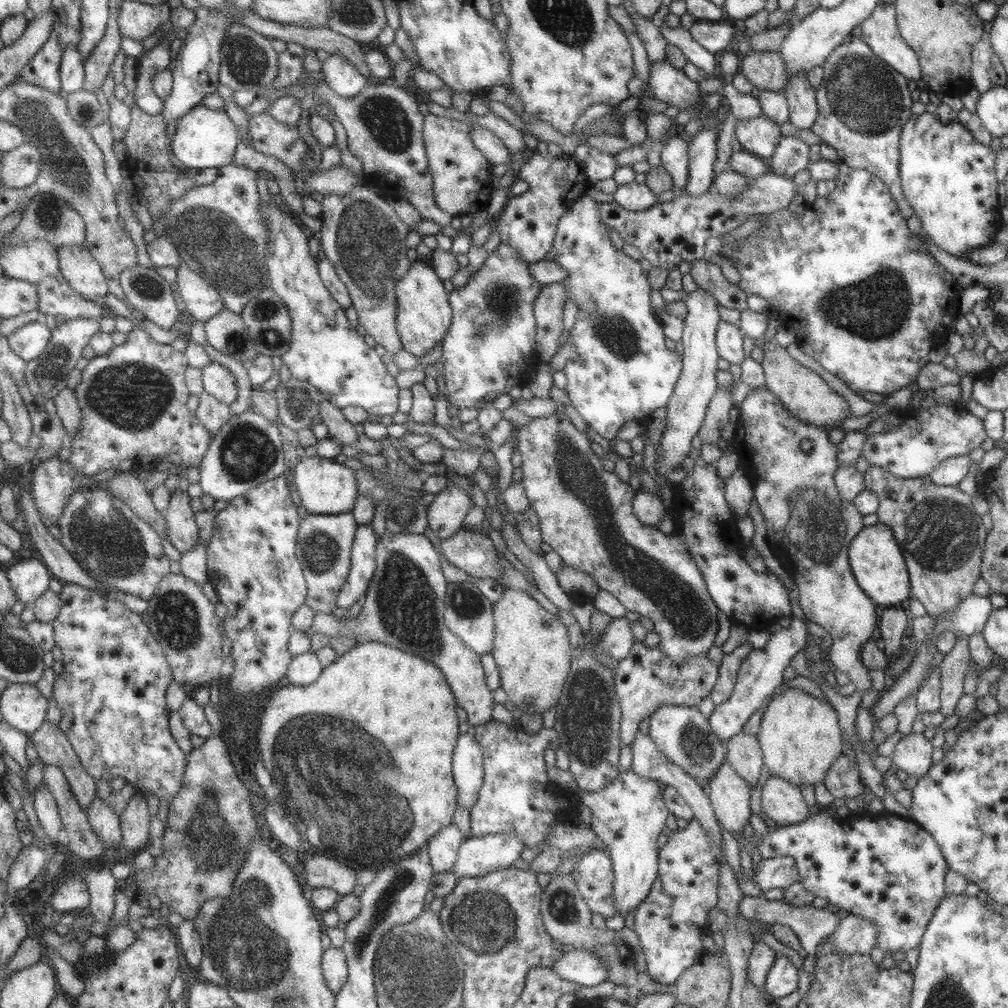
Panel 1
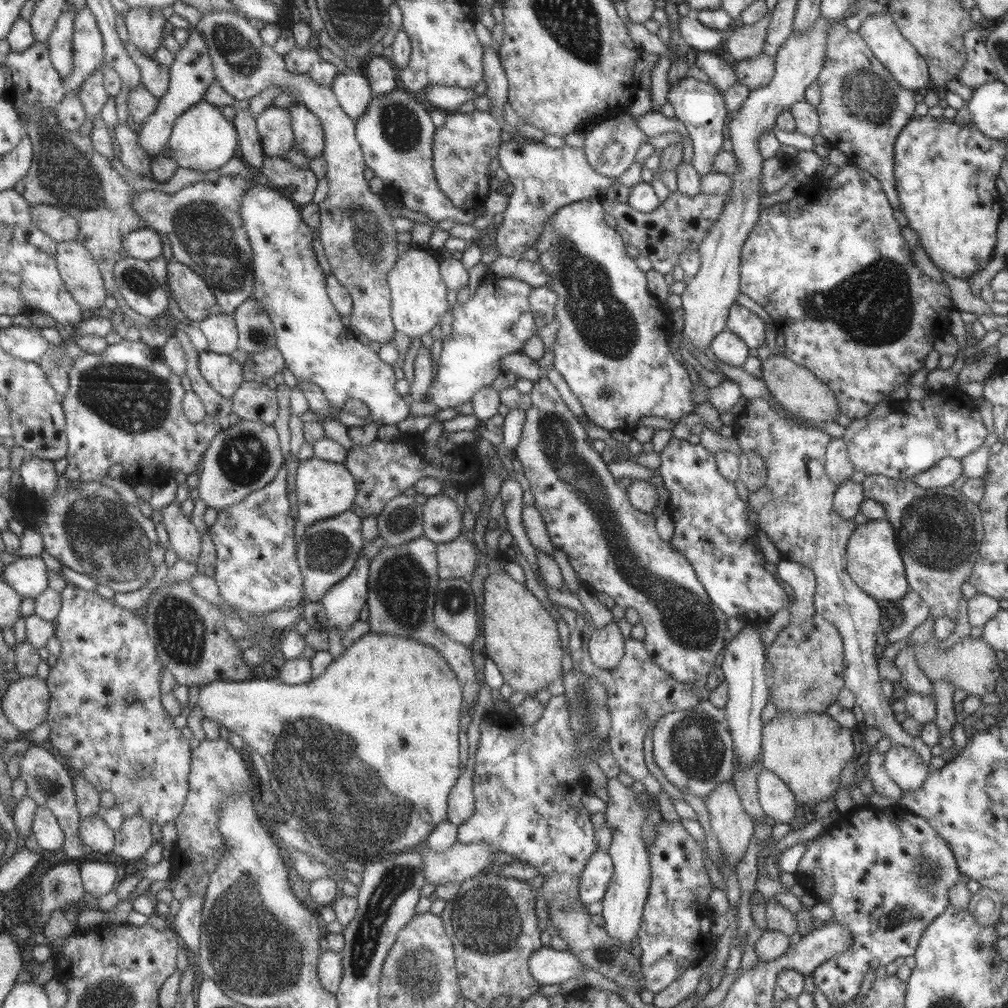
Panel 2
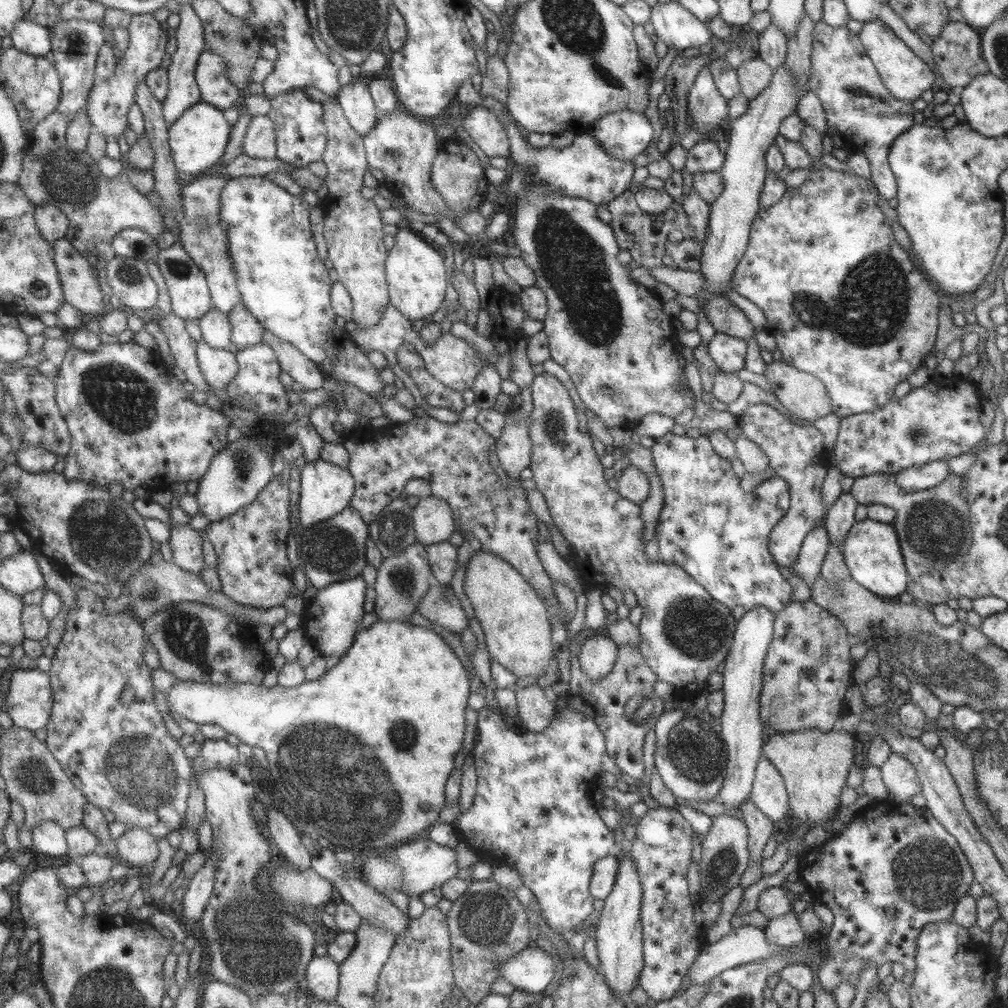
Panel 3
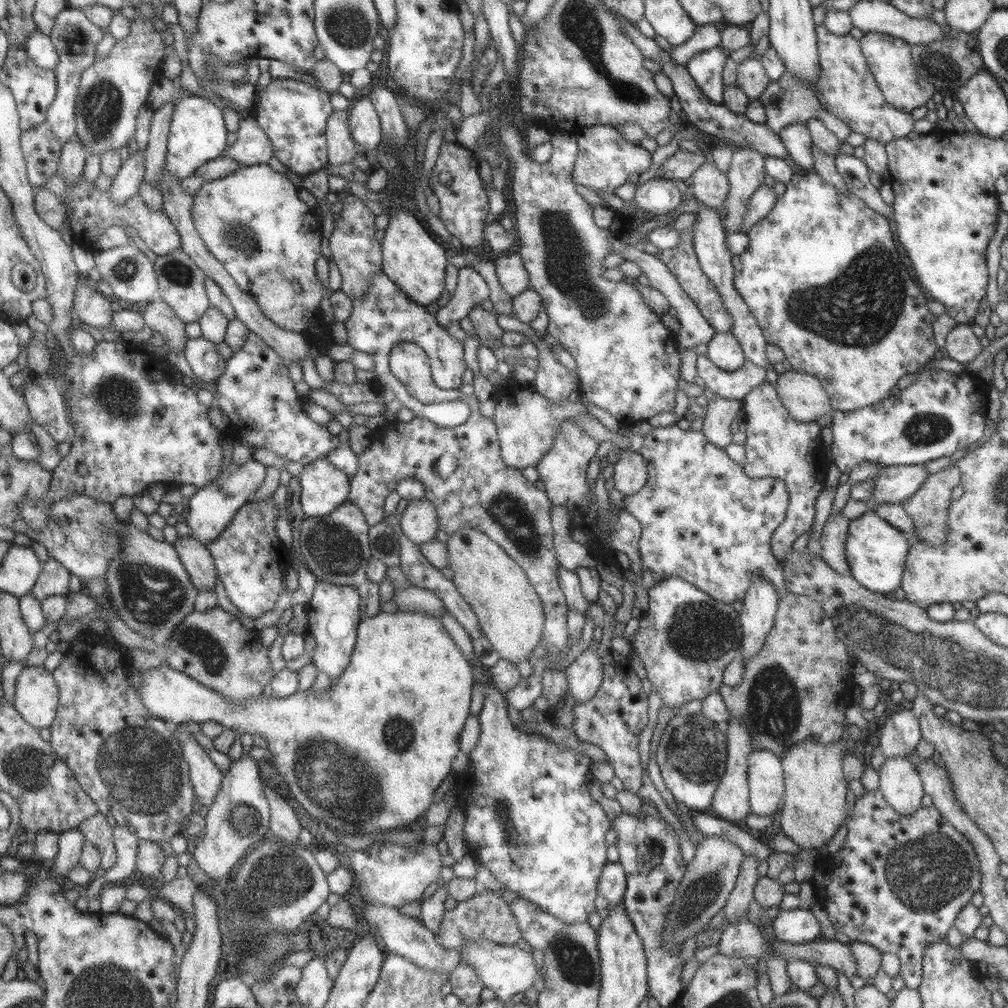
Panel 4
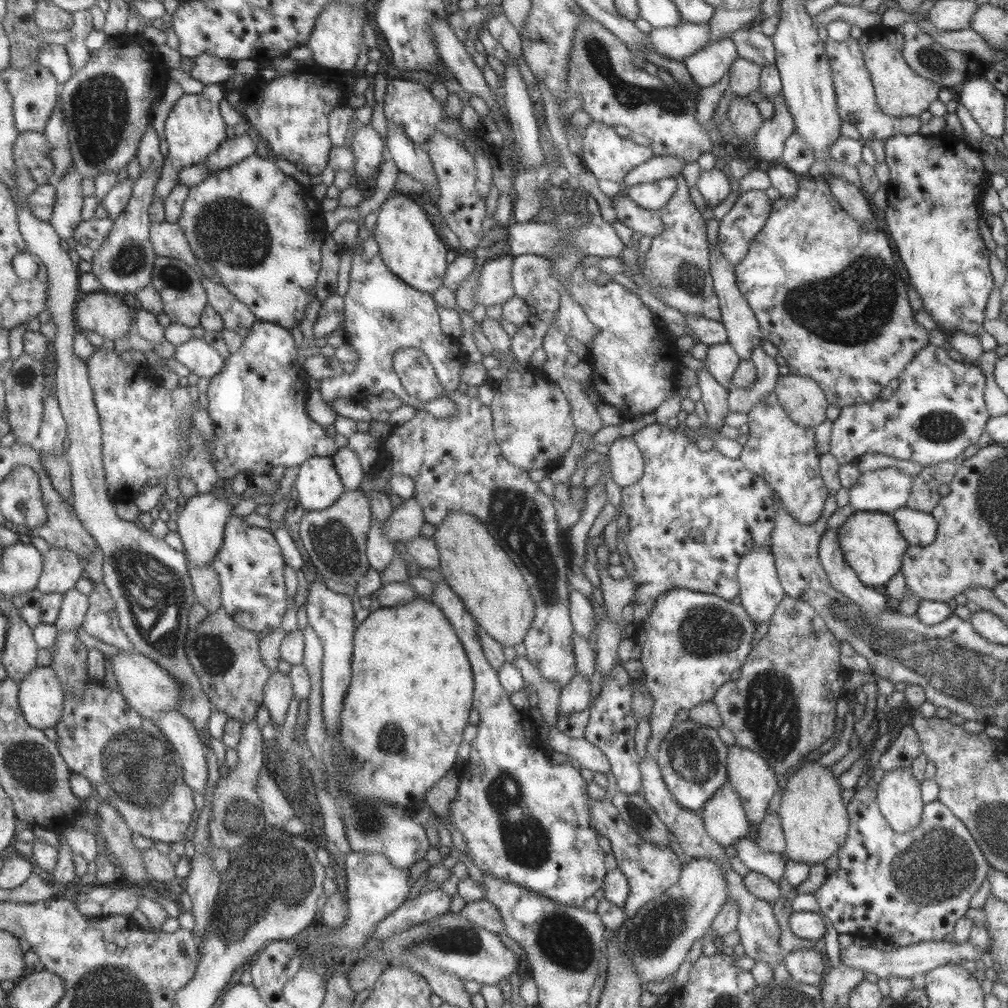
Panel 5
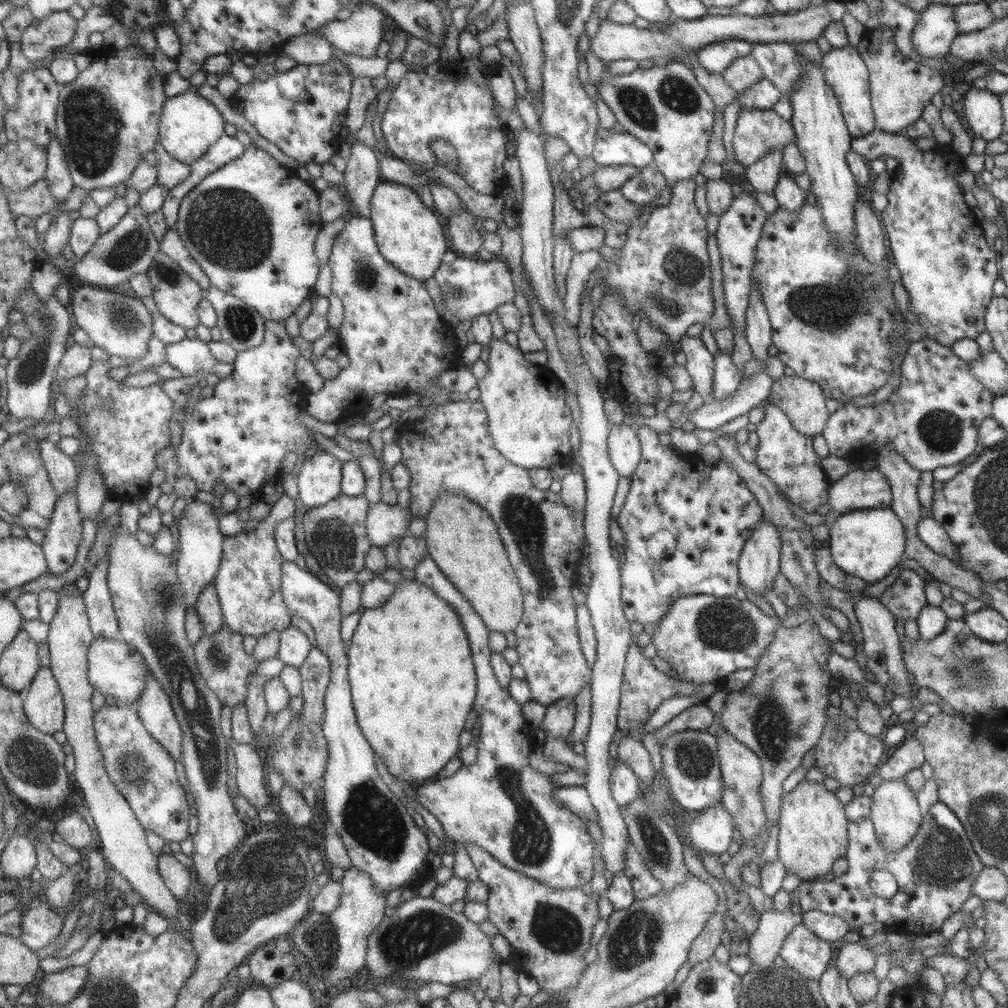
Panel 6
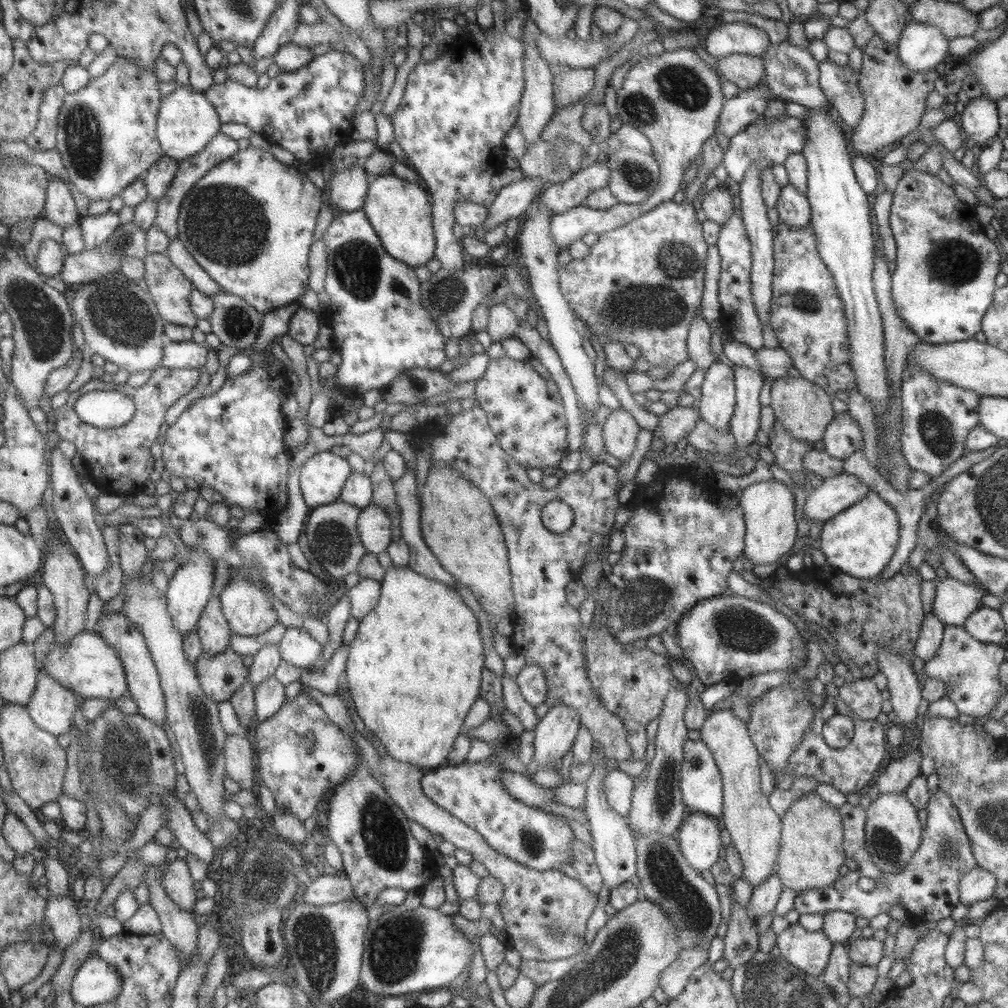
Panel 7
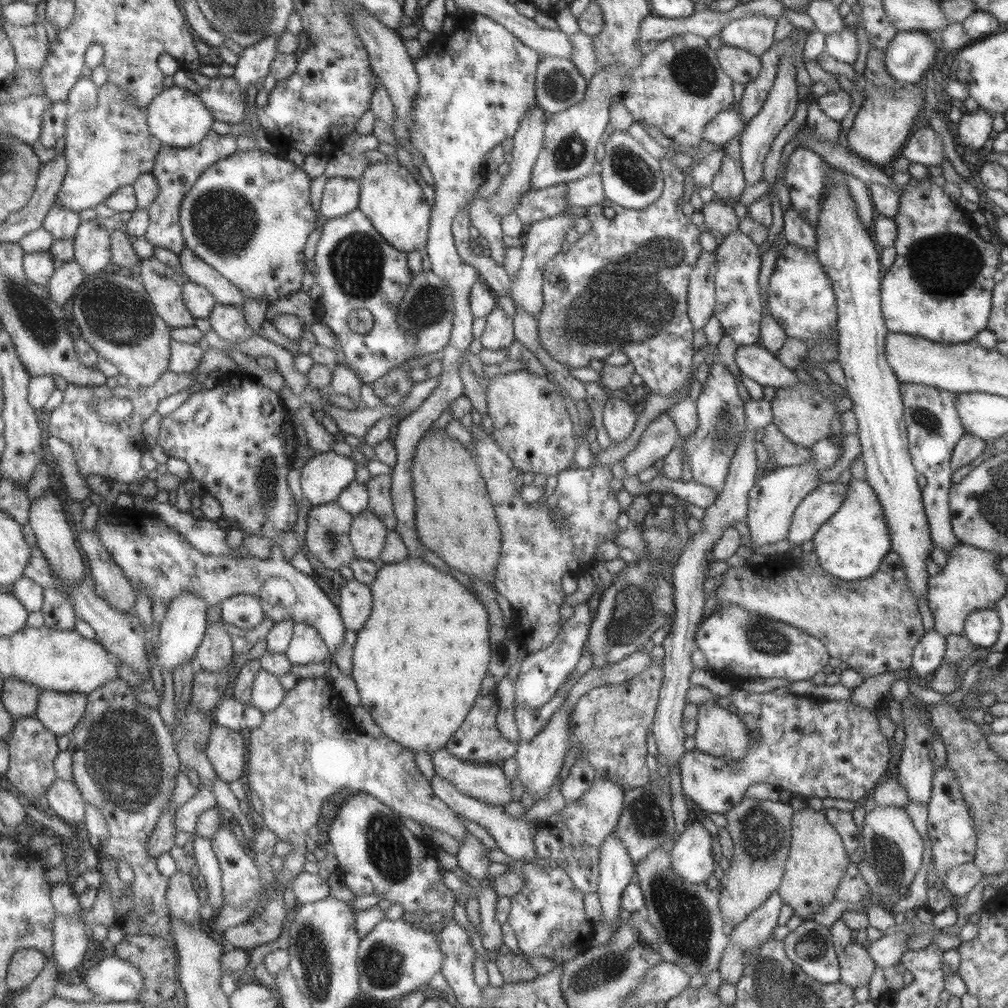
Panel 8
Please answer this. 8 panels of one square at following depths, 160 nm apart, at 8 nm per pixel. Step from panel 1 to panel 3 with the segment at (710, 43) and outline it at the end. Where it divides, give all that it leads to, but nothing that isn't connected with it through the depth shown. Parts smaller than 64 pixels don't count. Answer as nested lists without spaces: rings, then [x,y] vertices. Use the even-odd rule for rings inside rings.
[[[677,1],[657,2],[650,8],[650,20],[654,34],[667,46],[667,52],[660,58],[651,75],[651,81],[661,79],[671,61],[685,48],[698,48],[711,42],[712,32],[703,21],[697,20]]]

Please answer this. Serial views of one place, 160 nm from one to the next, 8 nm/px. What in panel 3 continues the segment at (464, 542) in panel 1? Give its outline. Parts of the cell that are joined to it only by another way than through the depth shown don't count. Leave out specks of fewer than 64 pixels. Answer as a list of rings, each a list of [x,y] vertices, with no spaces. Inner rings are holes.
[[[447,540],[426,545],[425,547],[434,582],[441,586],[448,584],[457,568],[458,546],[449,543]]]

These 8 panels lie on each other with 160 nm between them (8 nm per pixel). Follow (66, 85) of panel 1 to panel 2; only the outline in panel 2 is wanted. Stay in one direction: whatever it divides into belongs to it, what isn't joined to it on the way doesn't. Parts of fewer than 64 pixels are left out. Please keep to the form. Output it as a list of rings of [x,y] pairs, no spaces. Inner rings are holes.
[[[67,8],[58,18],[55,24],[55,30],[51,33],[47,43],[51,47],[51,56],[53,64],[61,76],[67,80],[74,71],[73,54],[73,33],[75,28],[75,19],[78,12],[83,8]]]

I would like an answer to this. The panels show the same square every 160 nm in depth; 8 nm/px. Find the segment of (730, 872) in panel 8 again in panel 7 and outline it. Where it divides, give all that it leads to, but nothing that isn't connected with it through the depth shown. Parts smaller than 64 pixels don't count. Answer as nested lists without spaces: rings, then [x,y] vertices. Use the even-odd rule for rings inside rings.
[[[729,709],[710,712],[699,731],[699,740],[712,753],[720,772],[723,802],[719,817],[721,828],[730,834],[730,844],[739,853],[742,862],[741,879],[753,888],[774,872],[781,830],[779,817],[773,813],[759,787],[759,753],[747,735],[745,723]]]

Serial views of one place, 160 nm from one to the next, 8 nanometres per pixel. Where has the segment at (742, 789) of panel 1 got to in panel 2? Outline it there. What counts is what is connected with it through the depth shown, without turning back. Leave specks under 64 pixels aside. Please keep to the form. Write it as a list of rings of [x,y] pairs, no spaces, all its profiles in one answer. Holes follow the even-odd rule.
[[[731,780],[717,783],[703,800],[720,853],[734,870],[752,837],[755,822],[745,814]]]

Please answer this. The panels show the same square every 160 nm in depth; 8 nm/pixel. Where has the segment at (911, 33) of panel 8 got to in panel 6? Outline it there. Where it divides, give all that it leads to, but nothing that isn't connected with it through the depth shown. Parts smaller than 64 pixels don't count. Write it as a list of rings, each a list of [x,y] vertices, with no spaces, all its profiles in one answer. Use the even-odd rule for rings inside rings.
[[[930,2],[913,27],[912,43],[922,57],[947,57],[951,41],[958,35],[954,5]]]

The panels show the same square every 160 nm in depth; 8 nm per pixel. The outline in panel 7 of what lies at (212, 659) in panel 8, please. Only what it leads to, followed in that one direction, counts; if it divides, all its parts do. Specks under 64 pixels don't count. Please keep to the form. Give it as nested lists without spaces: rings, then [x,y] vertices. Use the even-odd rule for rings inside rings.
[[[212,595],[205,603],[195,627],[200,638],[202,652],[209,653],[209,656],[225,651],[231,643],[231,628],[225,620],[217,595]]]

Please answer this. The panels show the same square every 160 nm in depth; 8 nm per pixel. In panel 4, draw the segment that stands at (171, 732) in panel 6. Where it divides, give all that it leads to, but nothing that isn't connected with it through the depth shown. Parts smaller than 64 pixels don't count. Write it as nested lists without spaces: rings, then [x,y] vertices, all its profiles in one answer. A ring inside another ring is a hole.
[[[181,733],[177,740],[184,749],[184,757],[189,763],[190,777],[196,790],[197,801],[201,806],[211,807],[213,799],[223,782],[224,772],[205,754],[195,742],[191,733]]]

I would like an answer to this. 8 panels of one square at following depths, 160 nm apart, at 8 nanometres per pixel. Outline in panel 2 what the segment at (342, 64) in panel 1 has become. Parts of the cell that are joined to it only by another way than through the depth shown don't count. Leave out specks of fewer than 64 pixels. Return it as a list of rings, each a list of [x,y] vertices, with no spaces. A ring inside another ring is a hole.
[[[345,67],[339,71],[333,77],[330,89],[334,92],[341,110],[353,120],[361,116],[372,97],[369,81],[361,73],[361,68]]]

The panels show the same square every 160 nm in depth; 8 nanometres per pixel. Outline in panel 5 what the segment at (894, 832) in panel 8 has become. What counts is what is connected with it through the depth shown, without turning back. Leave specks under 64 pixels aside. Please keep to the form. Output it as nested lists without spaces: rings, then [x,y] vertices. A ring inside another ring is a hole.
[[[910,767],[894,768],[884,772],[875,792],[878,811],[888,822],[893,832],[907,832],[918,825],[924,804],[921,802],[920,782],[917,782],[917,779],[913,776]]]

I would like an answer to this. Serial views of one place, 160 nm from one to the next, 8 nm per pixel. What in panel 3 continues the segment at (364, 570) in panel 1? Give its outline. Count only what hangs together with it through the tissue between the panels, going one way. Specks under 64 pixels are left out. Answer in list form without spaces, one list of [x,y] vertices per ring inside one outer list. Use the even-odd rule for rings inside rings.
[[[361,575],[328,584],[325,588],[318,590],[311,601],[305,603],[303,610],[303,628],[308,636],[309,642],[315,646],[321,656],[333,656],[341,660],[359,628],[368,618],[363,611],[363,599],[365,598],[365,582]]]

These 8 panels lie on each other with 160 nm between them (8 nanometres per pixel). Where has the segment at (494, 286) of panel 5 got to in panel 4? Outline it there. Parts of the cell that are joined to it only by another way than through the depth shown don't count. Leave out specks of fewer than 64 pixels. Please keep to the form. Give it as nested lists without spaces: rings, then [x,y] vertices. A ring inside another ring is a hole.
[[[518,253],[497,255],[493,264],[498,283],[509,296],[517,296],[517,294],[529,288],[528,274],[523,269]]]

